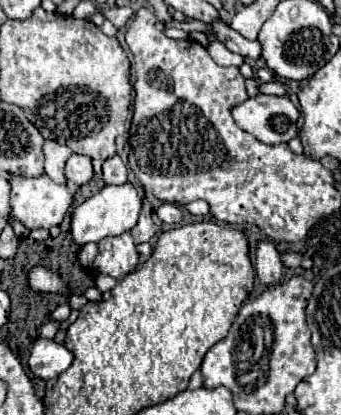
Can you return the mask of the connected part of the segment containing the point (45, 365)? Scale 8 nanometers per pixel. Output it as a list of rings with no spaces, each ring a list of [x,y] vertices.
[[[38,339],[30,351],[28,367],[36,377],[48,381],[56,379],[62,371],[66,371],[72,361],[74,355],[64,345],[52,339]]]

